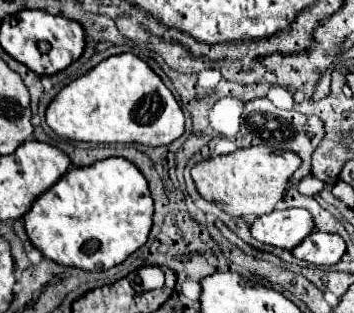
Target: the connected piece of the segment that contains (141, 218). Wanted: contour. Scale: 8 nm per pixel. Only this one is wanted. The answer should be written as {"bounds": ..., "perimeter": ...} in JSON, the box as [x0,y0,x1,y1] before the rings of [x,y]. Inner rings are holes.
{"bounds":[23,157,153,271],"perimeter":[[[109,157],[89,167],[67,171],[51,189],[37,197],[31,209],[23,215],[31,243],[51,261],[85,271],[111,269],[123,263],[131,253],[145,245],[151,231],[153,199],[143,173],[123,157]]]}

